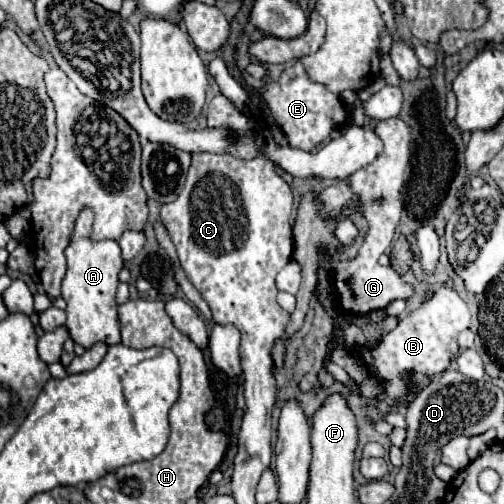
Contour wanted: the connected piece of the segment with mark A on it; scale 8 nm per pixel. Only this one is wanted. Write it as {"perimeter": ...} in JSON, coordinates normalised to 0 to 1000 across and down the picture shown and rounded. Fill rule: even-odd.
{"perimeter":[[[165,413],[153,429],[149,456],[137,488],[129,492],[133,508],[133,544],[121,563],[121,587],[133,599],[133,651],[149,679],[169,690],[181,690],[192,675],[208,683],[232,683],[236,667],[236,635],[232,635],[232,567],[236,540],[244,532],[240,492],[228,476],[181,476],[185,452],[185,417]]]}

